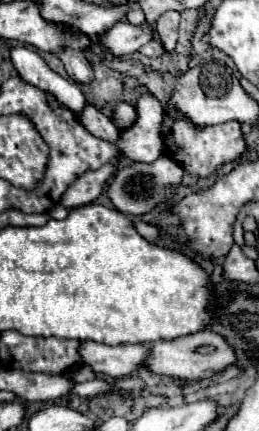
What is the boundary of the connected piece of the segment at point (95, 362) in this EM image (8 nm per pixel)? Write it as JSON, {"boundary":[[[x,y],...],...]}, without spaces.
{"boundary":[[[80,342],[82,364],[92,368],[98,374],[108,378],[124,378],[130,372],[138,370],[146,358],[146,346],[142,344],[98,344],[98,342]]]}

